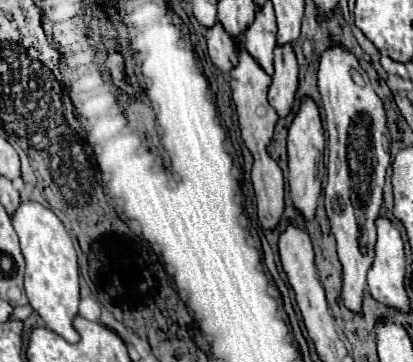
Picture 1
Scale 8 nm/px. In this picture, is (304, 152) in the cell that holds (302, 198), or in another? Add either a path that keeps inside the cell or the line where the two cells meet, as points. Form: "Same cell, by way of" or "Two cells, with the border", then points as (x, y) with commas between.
Same cell, by way of (309, 196)

